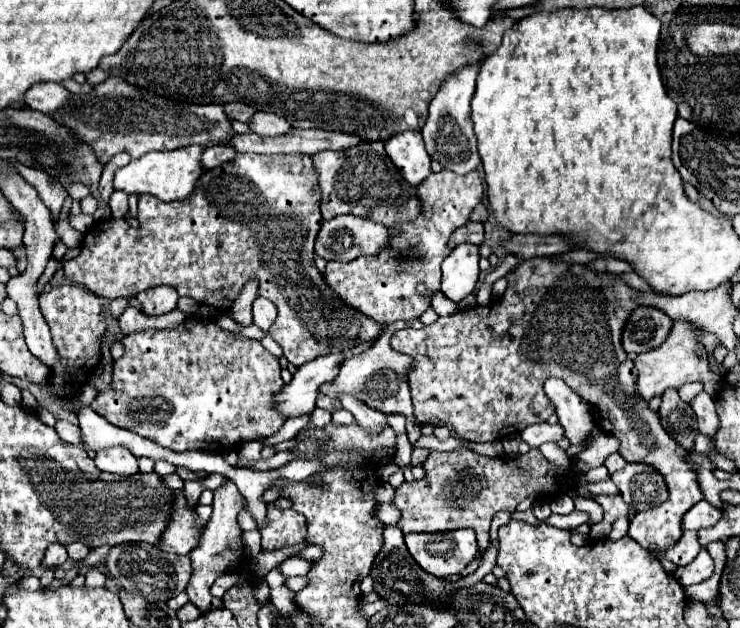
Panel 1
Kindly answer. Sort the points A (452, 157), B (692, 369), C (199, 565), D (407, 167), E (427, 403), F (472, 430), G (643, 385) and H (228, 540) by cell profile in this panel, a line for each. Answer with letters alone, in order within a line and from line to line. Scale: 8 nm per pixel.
A
B G
C H
D
E F

